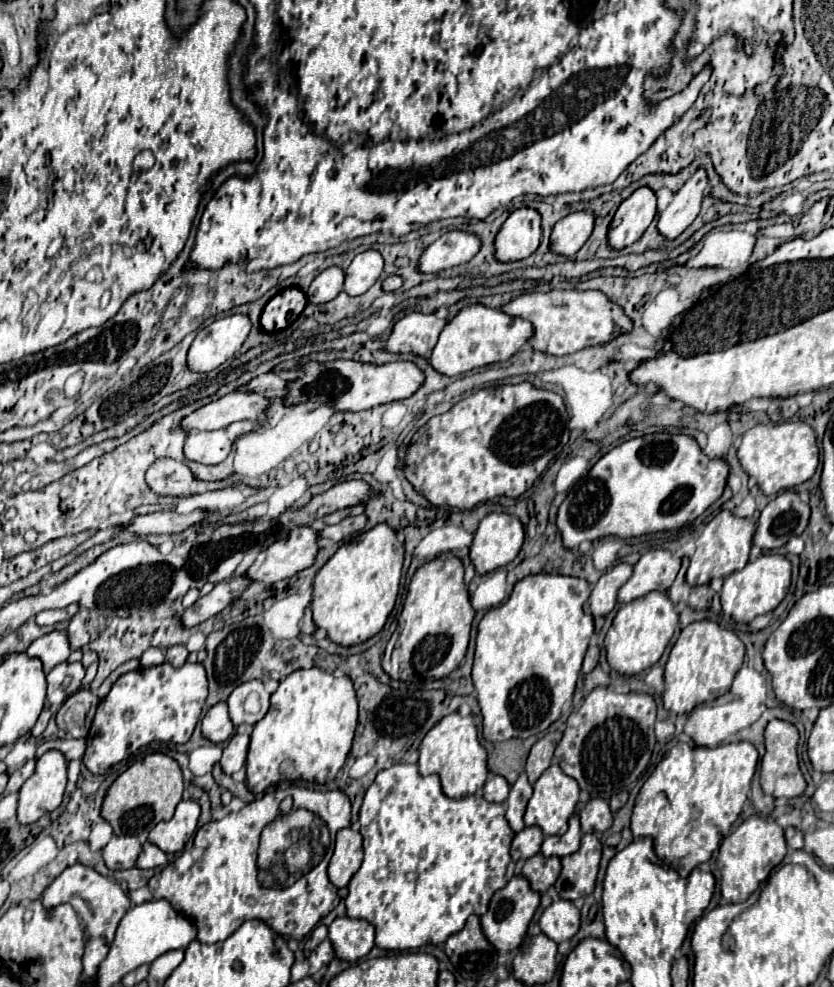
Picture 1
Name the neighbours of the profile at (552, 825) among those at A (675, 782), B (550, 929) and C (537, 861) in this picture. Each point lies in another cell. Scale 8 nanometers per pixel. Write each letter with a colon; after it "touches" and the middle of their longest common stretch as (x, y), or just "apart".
A: apart
B: apart
C: apart

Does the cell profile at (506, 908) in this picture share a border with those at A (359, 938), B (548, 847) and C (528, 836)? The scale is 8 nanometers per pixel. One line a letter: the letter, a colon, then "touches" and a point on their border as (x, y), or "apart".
A: apart
B: apart
C: apart

